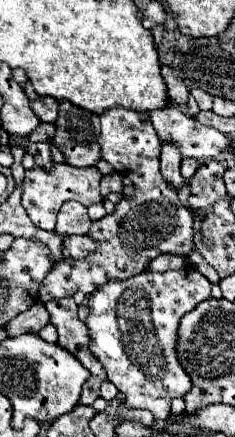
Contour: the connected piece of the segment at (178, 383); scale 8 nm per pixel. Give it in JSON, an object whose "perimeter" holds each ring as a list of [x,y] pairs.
{"perimeter":[[[190,265],[178,271],[144,271],[126,281],[110,281],[88,297],[90,315],[84,321],[90,333],[88,347],[106,369],[108,381],[114,383],[120,393],[126,395],[126,403],[120,407],[120,411],[146,409],[154,417],[164,419],[170,417],[170,401],[174,397],[184,397],[190,391],[192,381],[176,357],[178,325],[188,311],[192,311],[198,303],[206,299],[210,299],[210,281]]]}

